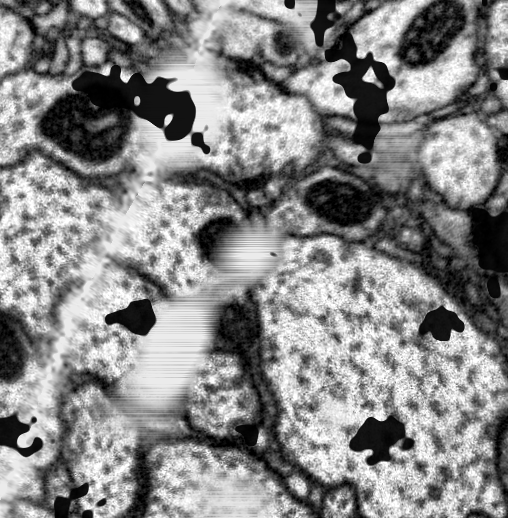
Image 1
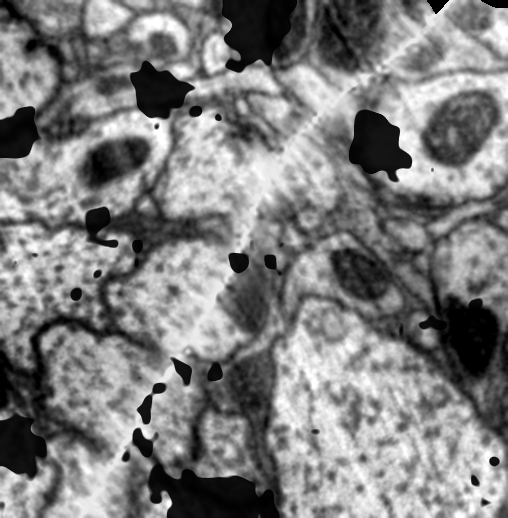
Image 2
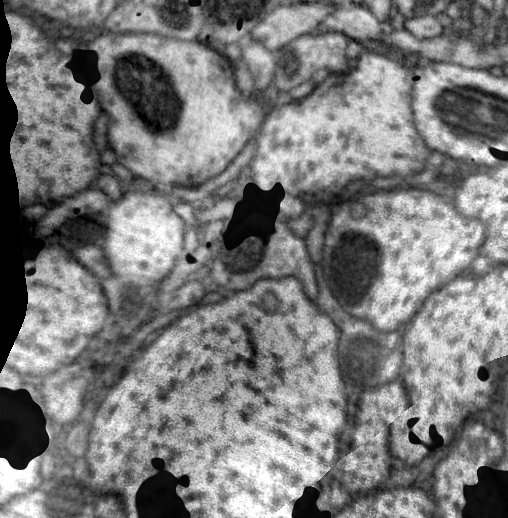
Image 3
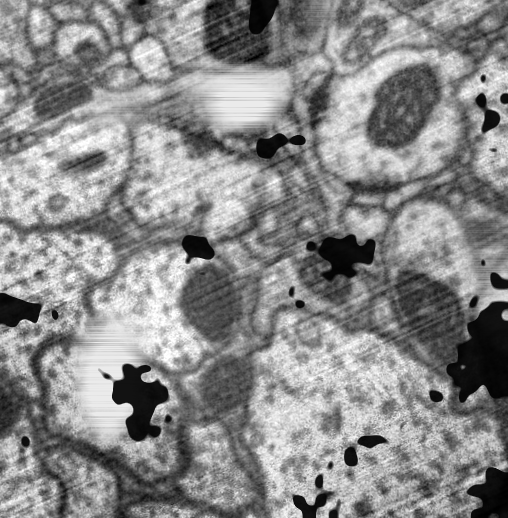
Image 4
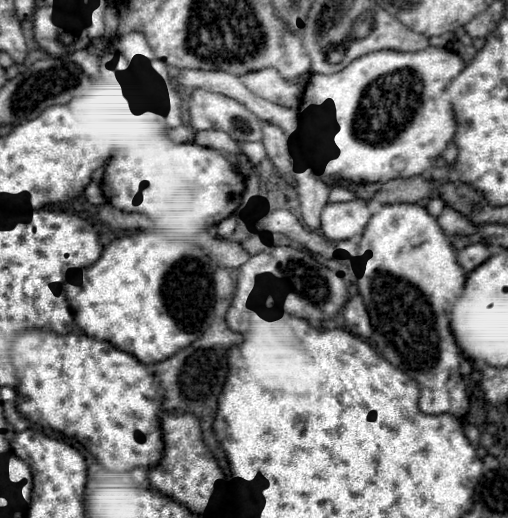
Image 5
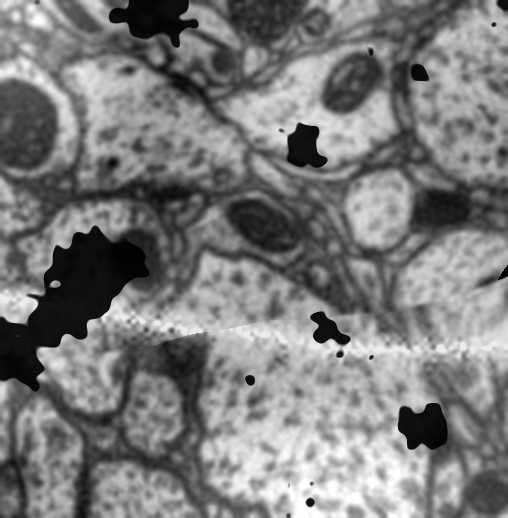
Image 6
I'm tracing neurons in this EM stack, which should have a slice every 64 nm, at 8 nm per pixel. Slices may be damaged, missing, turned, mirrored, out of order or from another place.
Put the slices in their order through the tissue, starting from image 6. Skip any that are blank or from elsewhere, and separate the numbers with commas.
6, 1, 3, 2, 4, 5

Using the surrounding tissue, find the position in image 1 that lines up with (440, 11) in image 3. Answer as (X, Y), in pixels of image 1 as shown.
(113, 12)

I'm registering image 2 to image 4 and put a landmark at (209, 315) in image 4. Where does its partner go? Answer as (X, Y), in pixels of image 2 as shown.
(242, 301)

